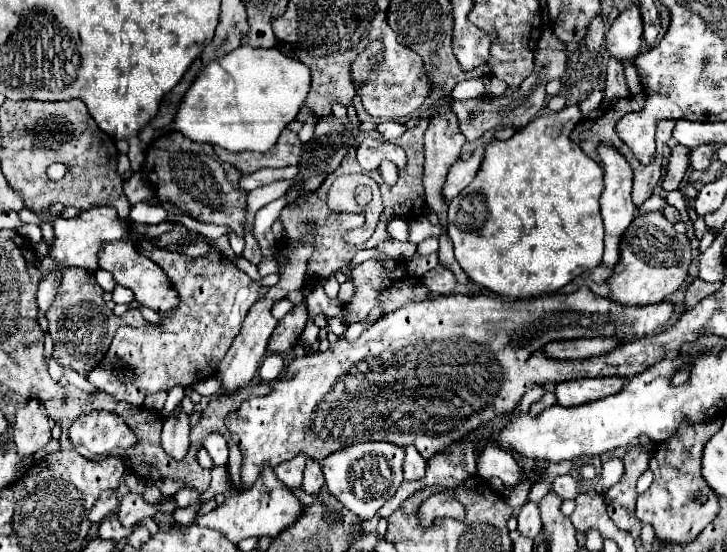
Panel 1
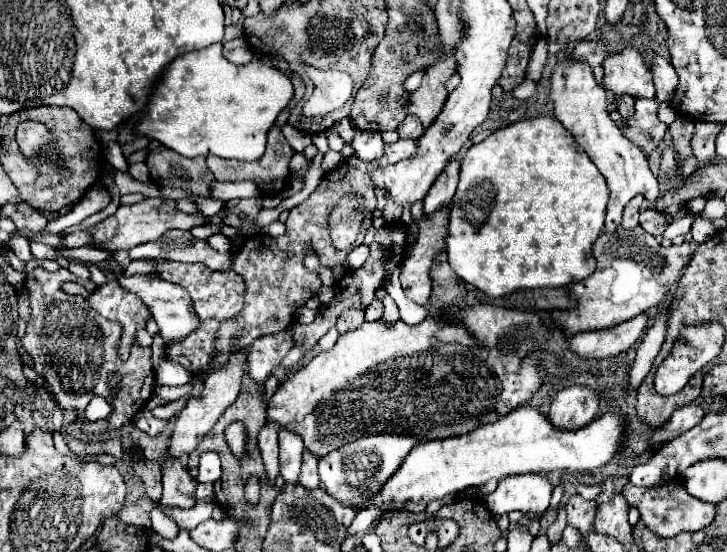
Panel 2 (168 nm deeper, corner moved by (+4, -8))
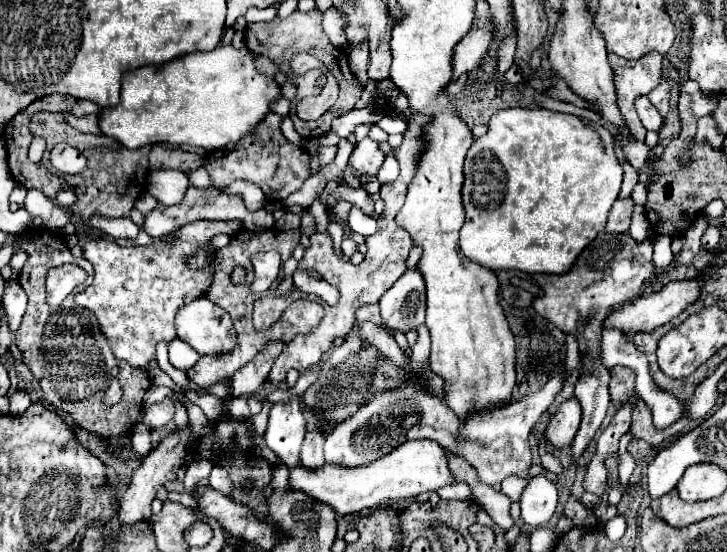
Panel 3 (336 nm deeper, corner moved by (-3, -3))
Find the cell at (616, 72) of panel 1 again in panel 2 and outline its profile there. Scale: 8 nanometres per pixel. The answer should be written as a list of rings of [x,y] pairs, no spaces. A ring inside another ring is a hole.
[[[617,97],[617,101],[615,101],[615,105],[617,105],[617,111],[623,115],[623,117],[631,117],[633,115],[633,111],[635,111],[635,99],[633,97]]]

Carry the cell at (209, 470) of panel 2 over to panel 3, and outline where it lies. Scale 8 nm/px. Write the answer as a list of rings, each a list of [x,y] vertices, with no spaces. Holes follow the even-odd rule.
[[[214,466],[210,472],[210,486],[228,494],[230,492],[230,478],[222,466]]]

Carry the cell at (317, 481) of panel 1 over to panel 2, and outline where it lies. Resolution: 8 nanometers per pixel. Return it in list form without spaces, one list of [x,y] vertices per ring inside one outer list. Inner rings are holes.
[[[303,451],[303,467],[301,467],[301,475],[299,475],[299,483],[305,485],[307,489],[317,489],[319,487],[319,475],[317,475],[317,461],[319,457],[315,457],[311,451]]]

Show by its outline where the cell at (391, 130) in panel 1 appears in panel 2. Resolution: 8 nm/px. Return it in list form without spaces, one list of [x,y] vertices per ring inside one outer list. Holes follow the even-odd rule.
[[[357,131],[355,139],[353,139],[353,153],[351,157],[361,159],[361,161],[375,161],[383,155],[383,141],[381,141],[381,133],[365,133],[365,131]]]

